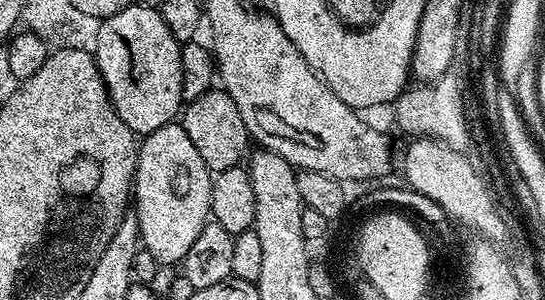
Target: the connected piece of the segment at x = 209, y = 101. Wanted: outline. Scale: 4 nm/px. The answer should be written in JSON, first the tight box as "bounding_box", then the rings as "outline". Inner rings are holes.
{"bounding_box":[181,89,249,173],"outline":[[[212,89],[201,93],[201,97],[190,100],[182,108],[181,122],[185,133],[189,133],[189,141],[193,141],[201,161],[205,161],[208,171],[214,173],[233,169],[248,158],[249,132],[241,117],[241,109],[237,109],[237,101],[233,101],[227,91]]]}

